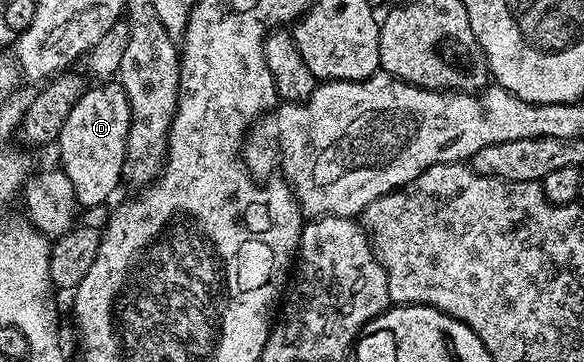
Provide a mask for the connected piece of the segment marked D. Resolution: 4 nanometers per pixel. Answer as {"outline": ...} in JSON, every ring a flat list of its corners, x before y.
{"outline":[[98,82,87,87,72,106,56,141,62,159,60,171,72,182,74,199,79,205,94,208,102,204,118,188,122,167,128,161,126,140,130,137,130,103,122,85,117,82]]}

